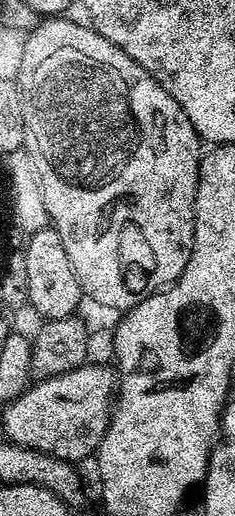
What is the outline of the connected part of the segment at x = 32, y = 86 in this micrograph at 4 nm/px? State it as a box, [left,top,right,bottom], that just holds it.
[16,16,200,312]

